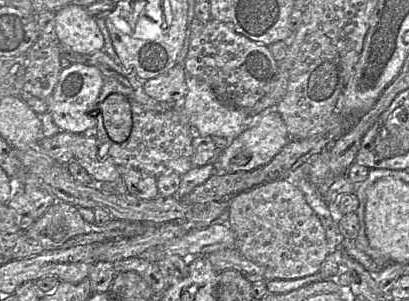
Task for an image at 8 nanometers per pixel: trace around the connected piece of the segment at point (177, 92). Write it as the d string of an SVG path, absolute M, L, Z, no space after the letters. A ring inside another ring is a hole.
M176 63L166 73L143 81L144 91L153 99L167 104L180 104L186 93L186 70Z

